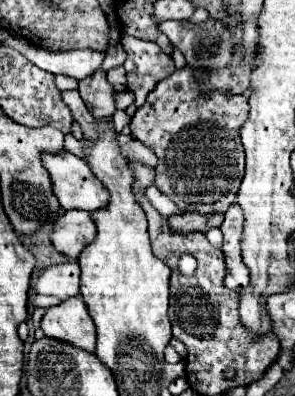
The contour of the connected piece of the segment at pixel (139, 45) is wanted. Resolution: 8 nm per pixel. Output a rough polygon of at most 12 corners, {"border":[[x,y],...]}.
{"border":[[123,34],[127,88],[141,106],[175,70],[153,42]]}

